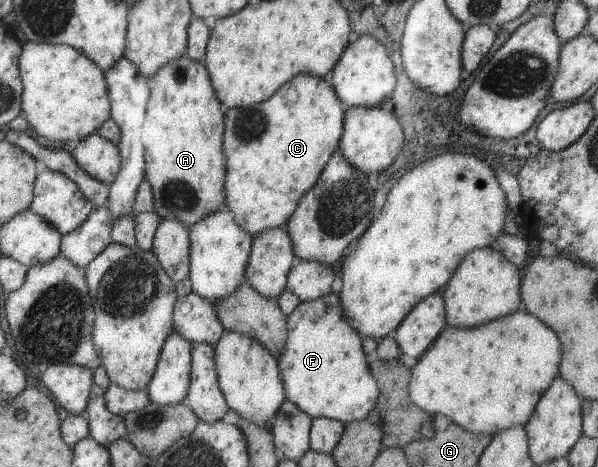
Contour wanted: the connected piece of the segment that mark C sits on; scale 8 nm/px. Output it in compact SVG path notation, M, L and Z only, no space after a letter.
M297 74L291 80L287 80L283 86L279 86L279 90L267 98L265 102L259 102L255 106L247 106L247 108L227 108L225 112L225 130L223 130L221 152L224 156L225 174L223 179L224 204L232 212L235 222L251 236L268 228L285 226L288 218L295 210L298 200L302 194L307 192L319 180L318 176L323 170L327 159L335 148L338 148L338 142L342 135L343 124L343 103L333 90L332 84L328 84L323 77L313 76L310 74Z

